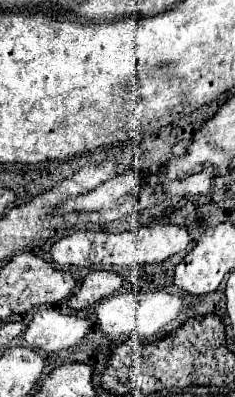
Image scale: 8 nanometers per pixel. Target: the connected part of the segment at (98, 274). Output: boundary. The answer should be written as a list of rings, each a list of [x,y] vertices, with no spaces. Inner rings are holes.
[[[94,271],[84,277],[80,291],[68,301],[74,309],[86,309],[104,297],[116,293],[124,285],[124,277],[114,271]]]

